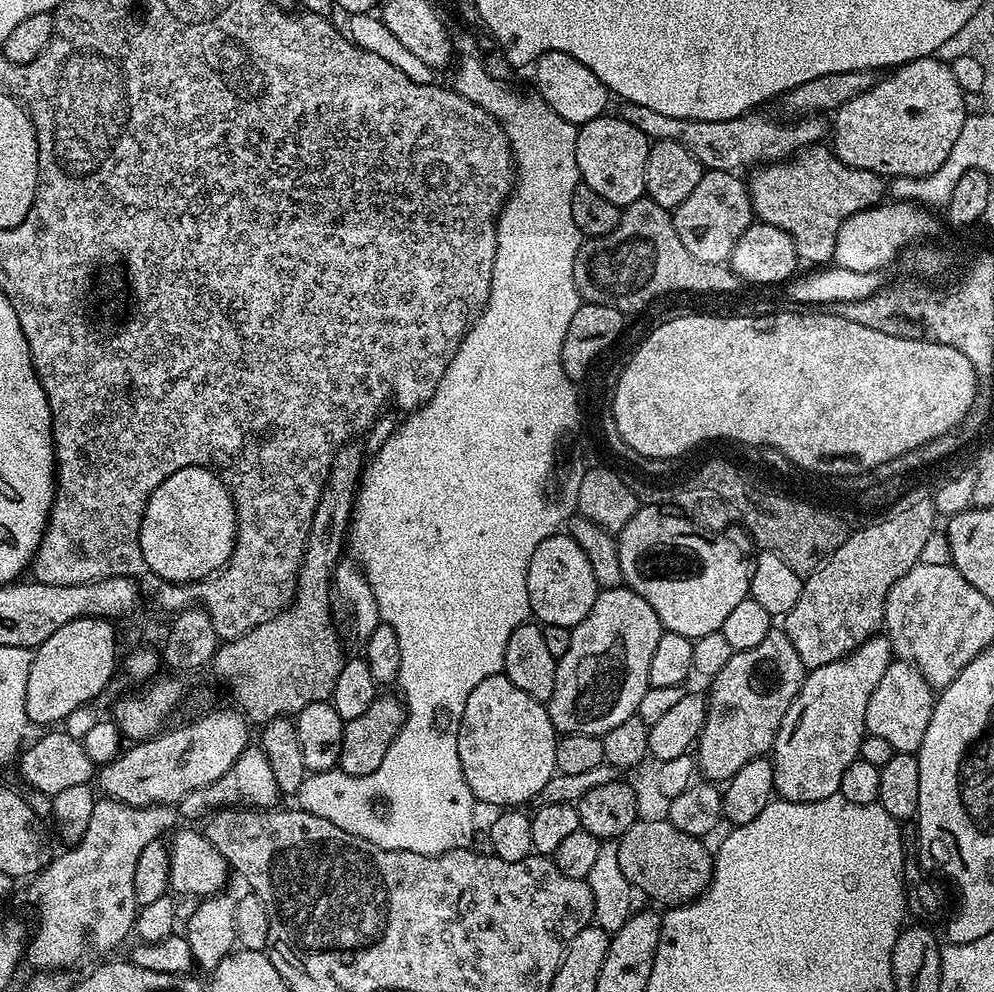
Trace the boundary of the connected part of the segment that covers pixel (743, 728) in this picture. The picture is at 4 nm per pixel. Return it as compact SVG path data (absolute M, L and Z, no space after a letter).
M773 626L758 646L733 652L722 674L710 680L712 696L708 700L708 716L694 752L699 775L708 782L727 782L746 762L767 757L778 726L782 726L782 718L790 710L790 702L794 702L805 675L806 669L802 658L798 658L798 650L794 650L794 642L790 642L780 626Z

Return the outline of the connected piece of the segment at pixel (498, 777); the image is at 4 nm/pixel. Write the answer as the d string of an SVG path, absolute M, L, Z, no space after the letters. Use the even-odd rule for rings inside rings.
M503 674L498 676L487 676L482 682L478 682L478 686L474 686L474 690L470 690L470 698L466 698L466 710L462 710L462 718L460 719L460 729L458 730L458 758L462 762L462 774L466 778L466 786L470 786L472 795L476 797L481 805L497 804L497 809L512 810L517 806L524 806L524 803L535 801L538 790L542 790L542 786L546 786L546 782L550 782L550 778L555 776L556 770L556 742L558 733L550 722L548 717L548 709L543 703L534 698L530 698L530 694L526 694L526 690L518 690L518 686L514 686L514 682L510 682L510 678Z

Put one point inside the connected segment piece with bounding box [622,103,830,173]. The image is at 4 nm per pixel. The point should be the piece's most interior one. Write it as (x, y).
(750, 140)

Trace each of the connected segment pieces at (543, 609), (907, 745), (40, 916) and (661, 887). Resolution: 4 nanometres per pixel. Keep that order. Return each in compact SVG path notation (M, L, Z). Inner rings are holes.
M557 534L546 538L536 547L530 558L528 567L528 593L532 616L541 625L553 624L575 628L590 614L590 606L594 606L598 585L594 578L594 570L590 570L590 561L567 534Z
M893 659L886 674L882 674L882 682L878 682L874 694L870 694L870 706L866 706L864 723L867 735L890 742L893 752L915 754L920 751L922 738L926 738L926 726L930 726L933 703L934 689L921 672L902 659Z
M100 798L96 800L90 824L81 840L65 847L64 853L53 855L47 866L31 877L28 900L36 907L36 933L31 933L26 944L26 964L32 970L55 972L72 970L75 964L100 956L116 948L127 936L131 937L136 923L138 905L134 898L134 870L138 858L150 842L161 839L177 827L178 812L172 806L132 808L121 800Z
M640 818L618 837L618 866L633 889L641 888L650 899L663 906L691 904L712 882L714 856L704 843L701 837L678 830L666 818Z

